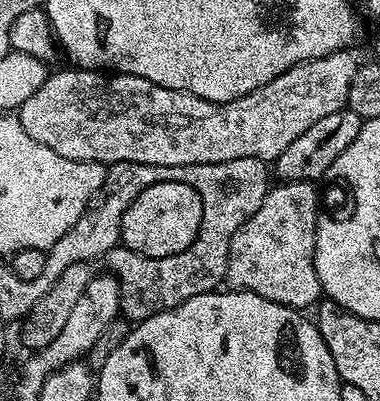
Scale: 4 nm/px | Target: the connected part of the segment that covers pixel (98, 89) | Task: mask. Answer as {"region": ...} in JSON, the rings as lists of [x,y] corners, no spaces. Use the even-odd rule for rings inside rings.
{"region":[[[349,48],[337,49],[323,57],[302,61],[284,71],[284,75],[276,75],[272,83],[264,83],[264,87],[235,101],[200,99],[191,93],[160,87],[148,83],[148,79],[127,73],[69,67],[59,73],[51,72],[46,82],[16,110],[16,116],[36,143],[44,143],[44,147],[52,147],[56,155],[64,155],[64,159],[73,161],[100,161],[107,167],[121,161],[180,167],[255,157],[272,163],[280,151],[285,151],[288,143],[304,135],[312,123],[346,108],[348,87],[352,87],[352,75],[356,75],[360,64],[359,58],[354,58],[350,52]]]}

